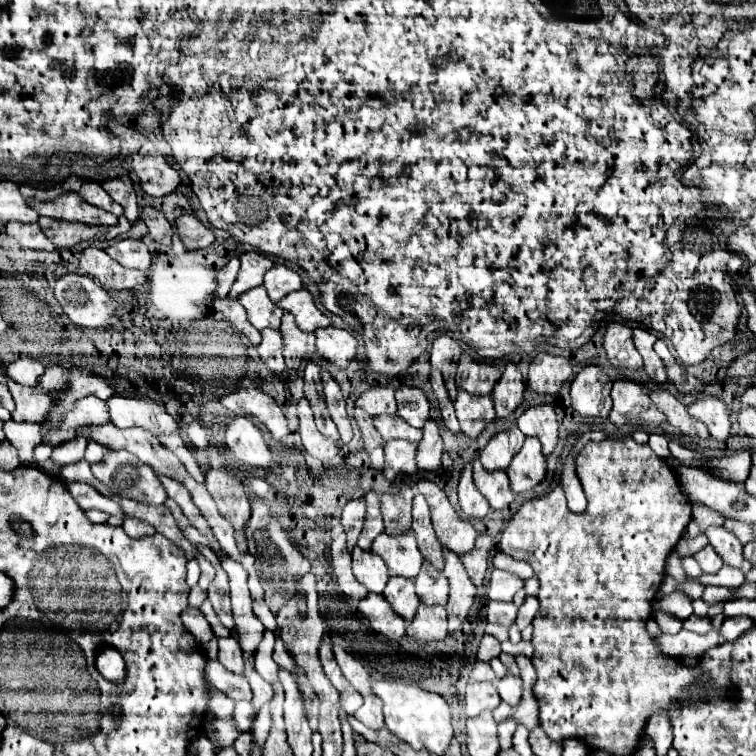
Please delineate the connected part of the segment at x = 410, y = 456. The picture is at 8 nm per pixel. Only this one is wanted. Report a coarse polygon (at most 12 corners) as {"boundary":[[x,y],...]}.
{"boundary":[[390,440],[384,448],[384,476],[416,474],[418,446]]}

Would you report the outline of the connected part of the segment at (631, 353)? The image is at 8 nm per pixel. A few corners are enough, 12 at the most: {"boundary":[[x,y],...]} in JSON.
{"boundary":[[610,322],[604,350],[614,366],[640,368],[632,328]]}

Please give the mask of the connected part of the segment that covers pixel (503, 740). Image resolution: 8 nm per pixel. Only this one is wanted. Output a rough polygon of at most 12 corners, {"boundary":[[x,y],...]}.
{"boundary":[[508,718],[498,724],[498,740],[502,748],[510,748],[516,720]]}

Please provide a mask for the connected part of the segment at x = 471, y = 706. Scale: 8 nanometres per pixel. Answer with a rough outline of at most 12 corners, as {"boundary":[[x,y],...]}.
{"boundary":[[488,682],[470,684],[466,714],[494,710],[500,704],[496,688]]}

